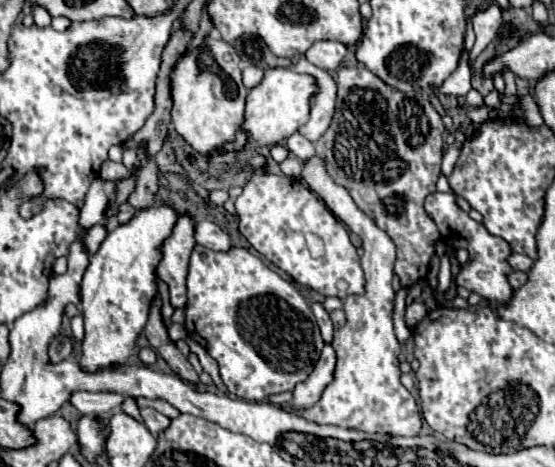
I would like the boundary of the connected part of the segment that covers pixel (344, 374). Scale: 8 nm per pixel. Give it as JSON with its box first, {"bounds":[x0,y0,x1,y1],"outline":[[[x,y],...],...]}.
{"bounds":[302,155,420,437],"outline":[[[318,155],[310,157],[304,161],[302,167],[302,177],[308,183],[310,191],[314,191],[316,197],[320,197],[326,207],[342,221],[346,223],[360,239],[362,239],[362,269],[366,277],[366,291],[362,295],[350,295],[344,299],[344,313],[346,313],[346,325],[334,331],[334,341],[332,347],[336,351],[336,369],[334,369],[334,381],[328,383],[324,389],[320,401],[312,407],[302,411],[304,419],[312,419],[316,423],[332,423],[338,427],[348,427],[356,431],[366,431],[366,433],[388,433],[388,435],[402,435],[402,437],[412,437],[420,433],[420,411],[416,407],[414,397],[408,393],[408,389],[400,383],[400,361],[398,355],[402,351],[402,345],[398,343],[392,327],[392,309],[394,309],[394,291],[392,291],[392,277],[394,277],[394,259],[396,259],[396,245],[388,237],[386,231],[380,231],[376,223],[368,215],[364,215],[348,191],[332,181],[324,167],[324,159]]]}

